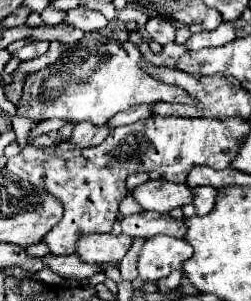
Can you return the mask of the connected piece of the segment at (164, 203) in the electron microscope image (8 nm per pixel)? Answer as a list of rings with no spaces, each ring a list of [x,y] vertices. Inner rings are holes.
[[[165,179],[149,181],[133,191],[133,197],[145,211],[169,213],[175,207],[189,205],[193,201],[193,191],[187,183],[171,183]]]

